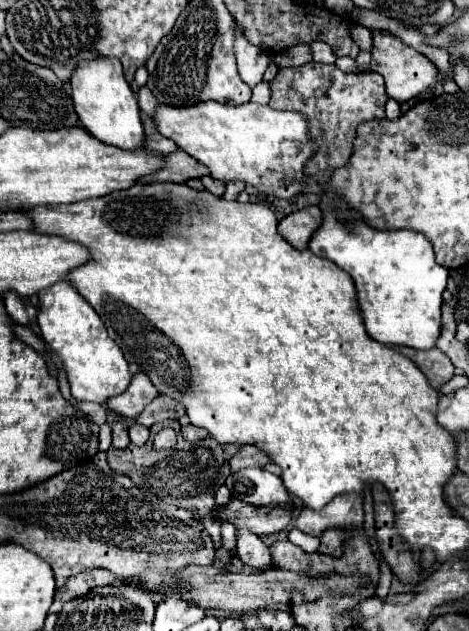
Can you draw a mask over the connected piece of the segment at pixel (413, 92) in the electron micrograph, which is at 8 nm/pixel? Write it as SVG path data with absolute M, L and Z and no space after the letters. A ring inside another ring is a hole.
M375 30L373 32L373 60L371 60L371 70L379 72L385 78L385 88L387 88L387 96L401 102L407 102L411 98L417 98L429 90L435 88L435 78L437 78L437 68L435 64L425 58L421 52L417 52L415 48L403 44L399 38L395 38L389 32L383 30Z

